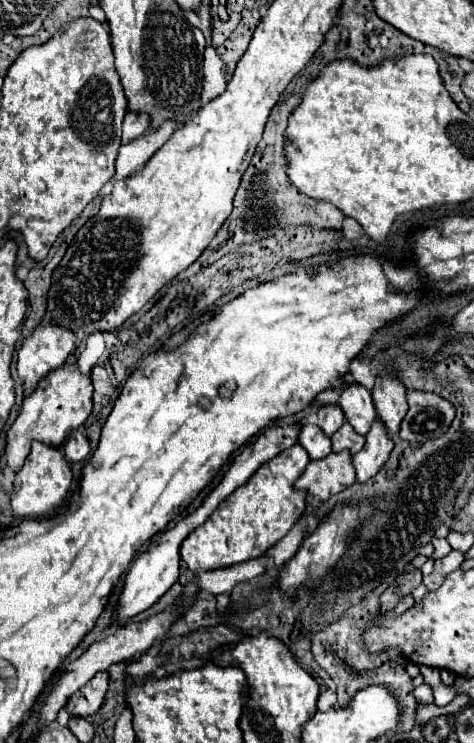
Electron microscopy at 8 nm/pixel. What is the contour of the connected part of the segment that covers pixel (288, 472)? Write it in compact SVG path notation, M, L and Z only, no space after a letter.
M299 444L283 450L279 456L263 464L181 542L179 554L187 568L193 572L227 568L245 560L259 558L267 552L267 548L275 546L275 542L279 542L291 530L291 526L301 518L305 510L305 492L293 490L293 484L307 464L309 456L305 450L301 450Z

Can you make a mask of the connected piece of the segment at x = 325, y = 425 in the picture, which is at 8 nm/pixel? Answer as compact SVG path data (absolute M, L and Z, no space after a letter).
M325 406L325 408L319 408L317 412L317 426L325 432L325 436L331 438L331 434L335 434L343 424L345 424L345 414L341 408L337 406Z

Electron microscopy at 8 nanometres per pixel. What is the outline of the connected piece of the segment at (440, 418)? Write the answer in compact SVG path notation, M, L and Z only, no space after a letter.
M407 392L409 412L401 422L399 438L407 442L427 442L433 438L441 438L445 430L449 430L455 408L447 398L441 398L431 392Z

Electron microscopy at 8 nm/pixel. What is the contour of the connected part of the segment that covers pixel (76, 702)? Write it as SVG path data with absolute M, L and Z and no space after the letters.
M107 672L95 674L83 688L79 688L79 690L67 700L65 710L69 712L69 716L71 716L71 718L75 718L75 716L83 716L83 718L93 716L93 714L101 708L101 704L103 704L107 686L109 686L109 676L107 676Z

